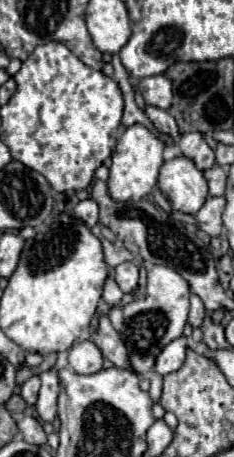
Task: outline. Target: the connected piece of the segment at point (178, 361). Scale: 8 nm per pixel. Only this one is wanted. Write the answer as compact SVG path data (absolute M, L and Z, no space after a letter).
M183 336L169 342L157 356L155 372L169 374L169 372L175 372L177 368L181 368L181 364L185 362L185 350L187 350L187 340Z

